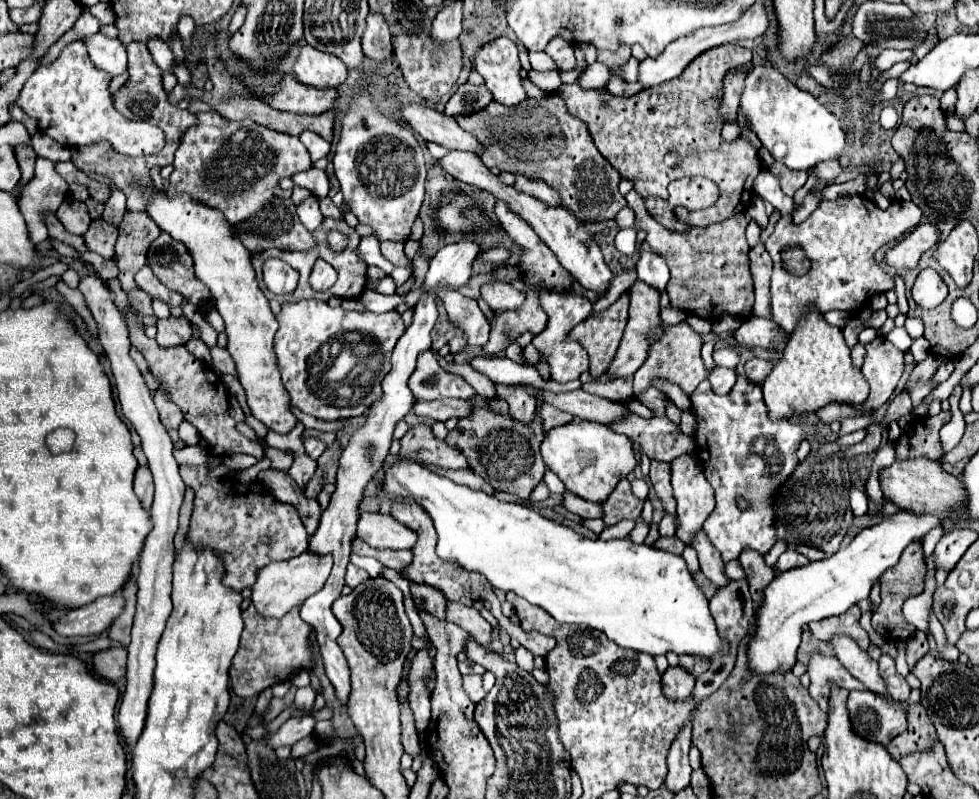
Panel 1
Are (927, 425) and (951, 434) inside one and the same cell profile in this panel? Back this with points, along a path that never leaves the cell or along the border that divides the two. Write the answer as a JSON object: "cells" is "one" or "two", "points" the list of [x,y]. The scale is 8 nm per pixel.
{"cells":"two","points":[[937,461],[942,454],[940,431],[941,428],[944,425],[947,425],[947,422],[949,422],[949,420],[951,419],[950,412]]}

